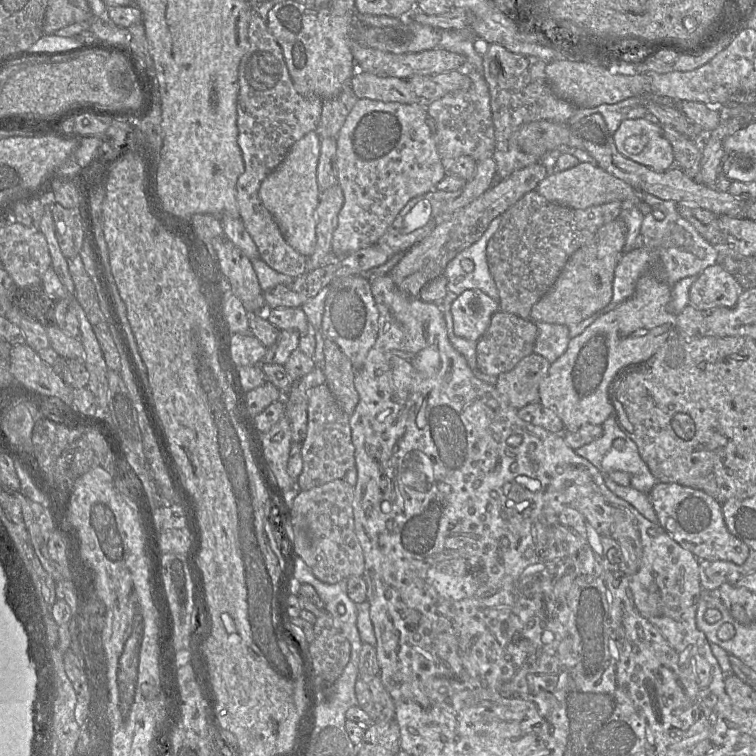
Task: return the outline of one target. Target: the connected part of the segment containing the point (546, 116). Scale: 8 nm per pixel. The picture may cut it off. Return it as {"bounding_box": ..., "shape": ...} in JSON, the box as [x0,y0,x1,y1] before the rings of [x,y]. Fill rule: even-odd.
{"bounding_box":[483,43,579,181],"shape":[[[496,43],[489,44],[488,51],[483,56],[483,77],[489,88],[494,126],[495,149],[492,157],[496,163],[495,181],[540,162],[543,157],[527,154],[517,145],[515,131],[523,124],[538,120],[567,123],[579,110],[554,94],[545,75],[546,65],[539,58],[512,53]]]}

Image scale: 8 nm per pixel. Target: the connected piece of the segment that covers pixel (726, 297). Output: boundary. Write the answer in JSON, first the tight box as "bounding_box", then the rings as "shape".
{"bounding_box":[689,265,744,312],"shape":[[[722,265],[707,267],[689,289],[689,305],[702,312],[732,308],[744,291],[742,285]]]}

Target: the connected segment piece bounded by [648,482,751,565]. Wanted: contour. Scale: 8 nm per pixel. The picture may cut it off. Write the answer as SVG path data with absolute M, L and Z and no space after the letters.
M657 482L648 495L658 518L657 523L674 541L691 551L699 560L722 560L733 562L737 565L742 565L747 560L751 549L729 532L724 521L722 504L704 491L677 483Z

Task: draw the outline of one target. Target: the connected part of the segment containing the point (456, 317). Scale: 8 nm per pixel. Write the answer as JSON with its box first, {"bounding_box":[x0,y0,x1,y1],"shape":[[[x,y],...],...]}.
{"bounding_box":[451,289,499,341],"shape":[[[477,289],[463,291],[451,303],[454,334],[478,341],[487,330],[499,302]]]}

